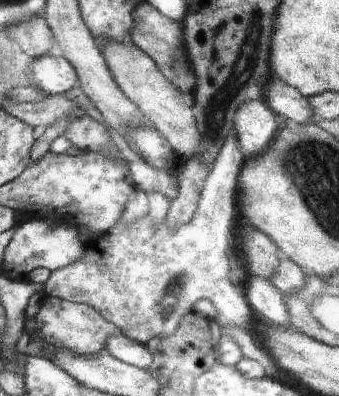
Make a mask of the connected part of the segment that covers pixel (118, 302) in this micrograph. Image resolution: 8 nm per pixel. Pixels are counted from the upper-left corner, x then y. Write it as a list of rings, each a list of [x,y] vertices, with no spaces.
[[[233,129],[229,131],[226,141],[228,141],[228,143],[222,147],[222,151],[218,153],[213,166],[207,172],[205,183],[200,192],[196,211],[190,221],[177,225],[175,228],[171,228],[168,225],[166,218],[158,225],[153,224],[153,219],[150,217],[150,214],[146,214],[139,220],[132,222],[129,226],[111,227],[111,229],[105,232],[103,236],[98,237],[93,242],[86,244],[85,252],[81,255],[80,259],[77,259],[74,263],[70,263],[70,265],[65,265],[60,269],[52,271],[48,276],[46,283],[43,285],[44,293],[58,299],[90,304],[93,308],[98,309],[98,311],[100,311],[100,313],[102,313],[108,321],[112,322],[116,327],[119,327],[122,334],[145,346],[151,341],[151,339],[164,338],[165,336],[172,335],[176,331],[176,328],[179,326],[179,323],[182,321],[183,317],[188,312],[192,311],[192,307],[196,307],[196,303],[200,303],[200,299],[209,299],[214,304],[216,309],[218,309],[220,315],[213,321],[214,323],[216,323],[219,319],[222,319],[222,324],[226,323],[226,325],[236,325],[236,327],[240,327],[240,329],[250,331],[250,329],[252,329],[252,321],[256,321],[255,317],[253,312],[250,313],[251,307],[248,305],[244,295],[241,294],[240,287],[235,286],[229,278],[229,273],[231,270],[231,260],[229,259],[229,253],[231,252],[229,250],[230,233],[232,231],[232,222],[234,220],[235,209],[237,207],[238,174],[240,173],[242,164],[244,163],[244,157],[242,152],[239,150],[239,146],[237,145]]]

